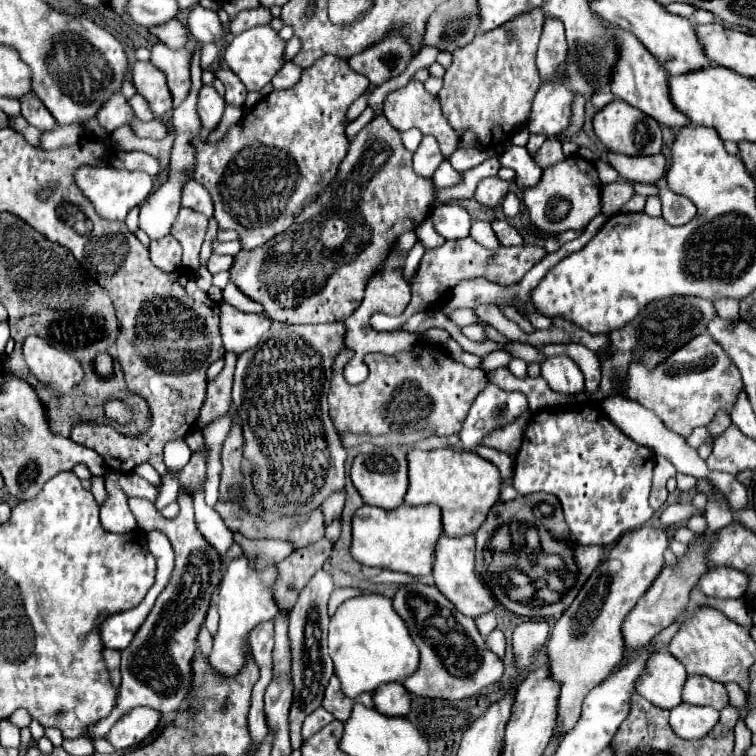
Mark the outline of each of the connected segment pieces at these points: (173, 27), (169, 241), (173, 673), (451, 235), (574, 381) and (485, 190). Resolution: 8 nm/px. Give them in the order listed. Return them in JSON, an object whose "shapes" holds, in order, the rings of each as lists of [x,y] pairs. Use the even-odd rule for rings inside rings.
{"shapes":[[[[172,19],[172,23],[166,23],[166,27],[150,27],[150,33],[158,41],[166,43],[170,49],[182,49],[188,43],[188,31],[178,19]]],[[[166,235],[158,241],[150,241],[150,259],[159,269],[174,271],[181,267],[182,245],[172,235]]],[[[186,493],[178,495],[178,505],[180,513],[174,519],[164,519],[152,501],[140,499],[140,497],[130,497],[128,507],[134,513],[138,527],[144,531],[160,529],[168,535],[172,549],[174,549],[174,571],[164,587],[164,591],[158,595],[154,609],[150,611],[148,619],[144,621],[144,627],[136,633],[136,639],[128,649],[122,651],[122,685],[120,685],[120,695],[118,703],[112,711],[110,717],[100,719],[94,727],[90,727],[86,733],[94,739],[106,739],[110,733],[112,725],[130,709],[134,707],[150,707],[160,711],[162,715],[174,713],[182,699],[188,697],[192,691],[192,657],[198,649],[196,639],[198,631],[204,625],[210,599],[216,593],[220,581],[222,581],[222,559],[218,551],[204,539],[204,535],[198,531],[194,523],[194,509],[192,509],[192,499]]],[[[456,203],[436,207],[432,219],[436,231],[446,239],[464,239],[470,235],[470,215]]],[[[568,355],[548,357],[540,367],[542,367],[542,377],[554,391],[570,395],[584,391],[584,375]]],[[[488,177],[478,185],[474,197],[478,203],[482,203],[486,207],[496,207],[506,197],[508,189],[510,189],[508,181],[500,179],[500,177]]]]}

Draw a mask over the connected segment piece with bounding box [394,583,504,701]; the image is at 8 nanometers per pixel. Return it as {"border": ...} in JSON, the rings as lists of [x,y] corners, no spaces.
{"border":[[[420,583],[404,585],[394,595],[394,607],[406,621],[410,635],[420,649],[420,667],[416,675],[410,675],[402,683],[406,691],[426,699],[452,697],[458,701],[476,695],[502,677],[502,661],[486,649],[486,641],[478,633],[476,623],[460,615],[436,587]]]}

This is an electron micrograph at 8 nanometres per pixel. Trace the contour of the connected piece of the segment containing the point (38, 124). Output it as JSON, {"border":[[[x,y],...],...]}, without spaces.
{"border":[[[34,93],[22,95],[20,97],[20,105],[22,105],[22,115],[36,129],[48,131],[48,129],[52,129],[52,125],[56,125],[56,121],[50,115],[50,111],[44,107],[44,103],[40,103],[40,99]]]}

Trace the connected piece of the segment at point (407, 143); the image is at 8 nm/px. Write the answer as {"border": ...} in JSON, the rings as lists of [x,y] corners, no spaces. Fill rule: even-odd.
{"border":[[[410,129],[401,134],[402,143],[404,143],[404,147],[408,147],[412,153],[418,149],[418,145],[420,145],[420,141],[422,141],[422,133],[418,129]]]}

